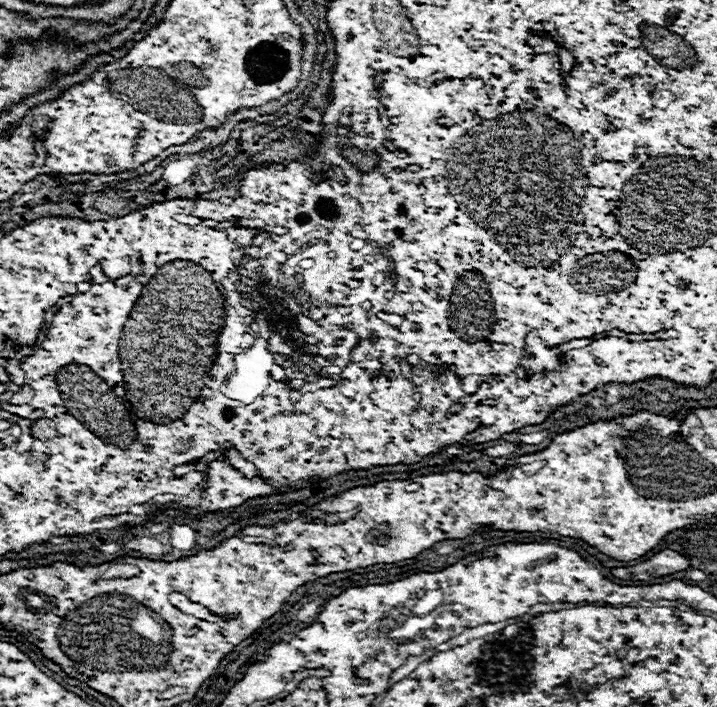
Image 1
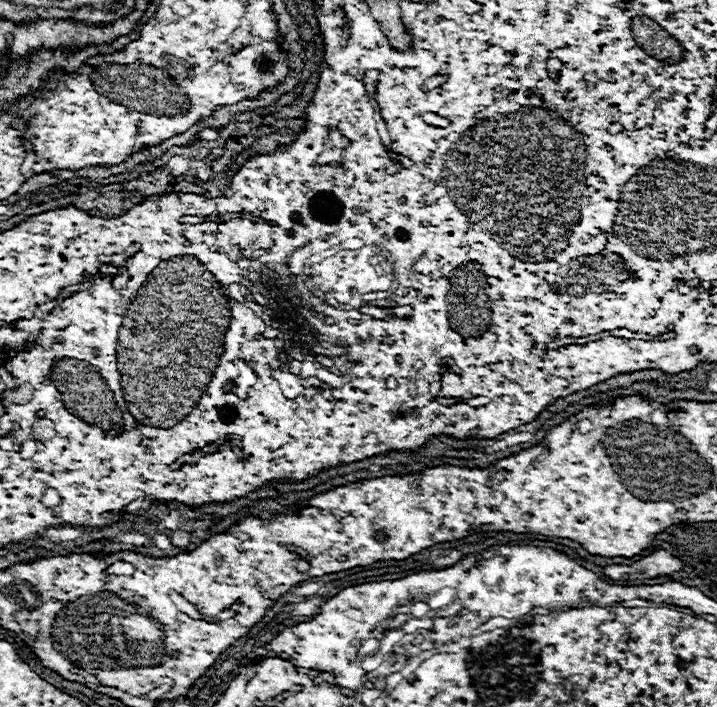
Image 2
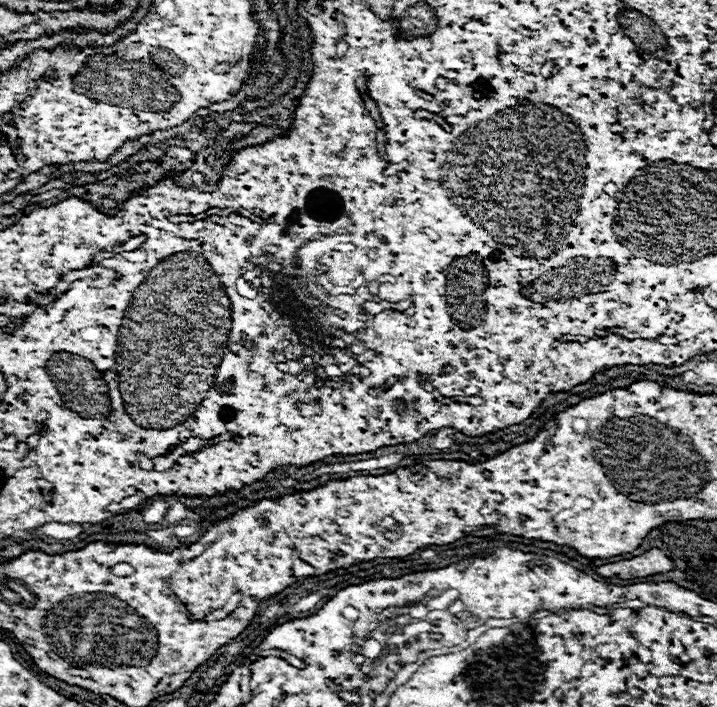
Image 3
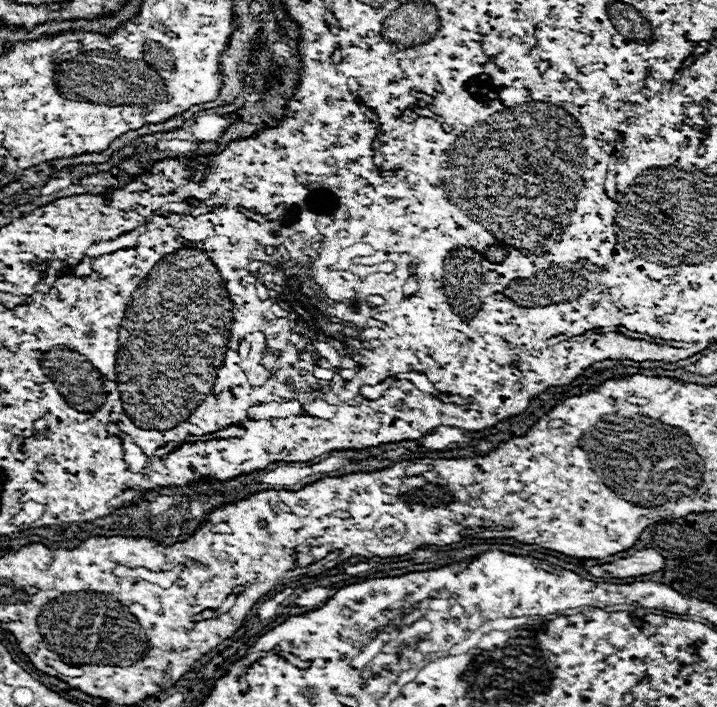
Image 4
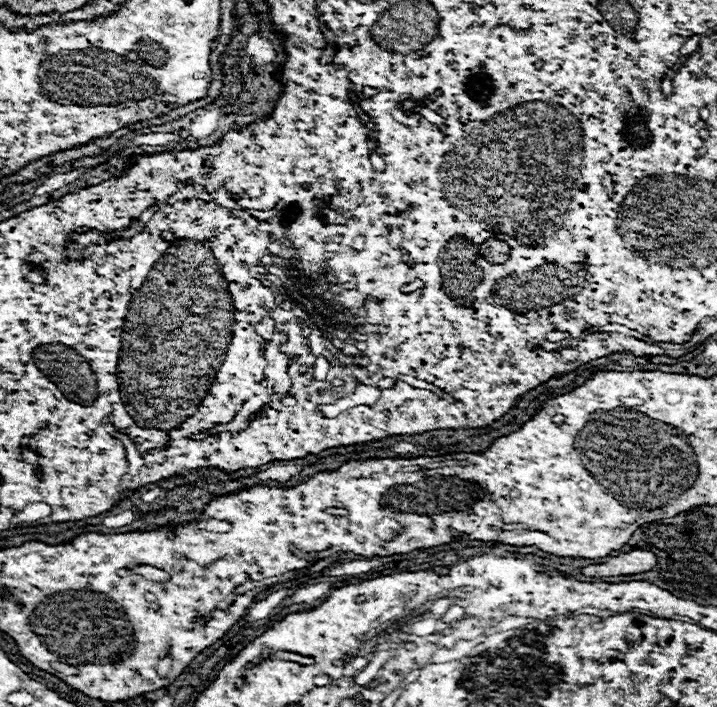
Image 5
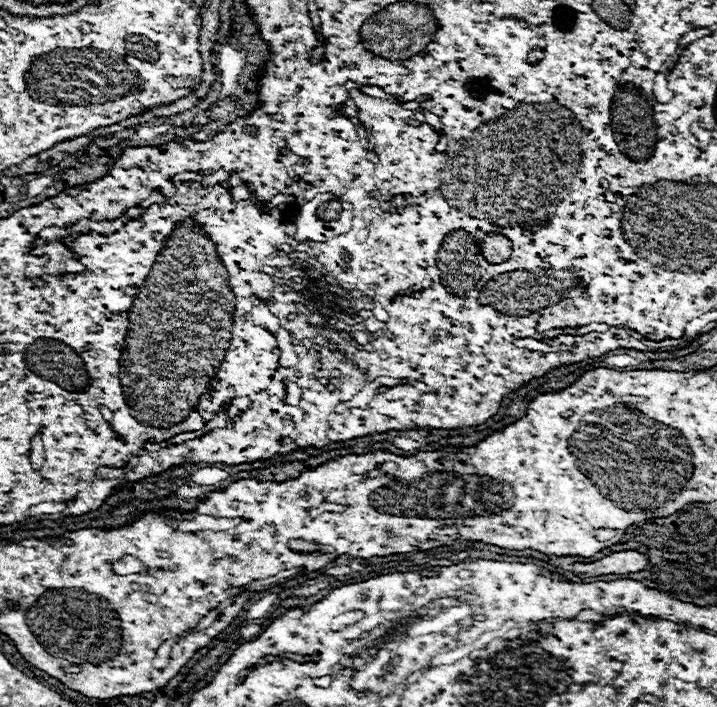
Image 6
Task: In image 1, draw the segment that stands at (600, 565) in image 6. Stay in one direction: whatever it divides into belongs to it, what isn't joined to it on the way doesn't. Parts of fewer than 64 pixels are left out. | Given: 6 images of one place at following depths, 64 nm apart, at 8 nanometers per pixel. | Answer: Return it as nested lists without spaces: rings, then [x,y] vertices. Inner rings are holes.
[[[662,550],[636,566],[610,568],[610,572],[612,572],[612,576],[616,576],[620,580],[654,580],[654,578],[660,578],[666,574],[688,570],[688,568],[690,568],[690,562],[684,556],[680,556],[678,552],[672,552],[672,550]]]

